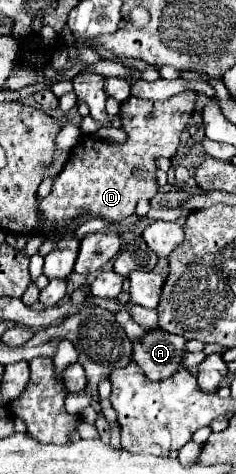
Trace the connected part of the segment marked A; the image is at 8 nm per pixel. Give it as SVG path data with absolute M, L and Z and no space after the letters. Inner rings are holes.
M155 329L139 343L133 343L133 359L151 381L167 379L181 369L183 355L187 353L185 343L179 335Z

